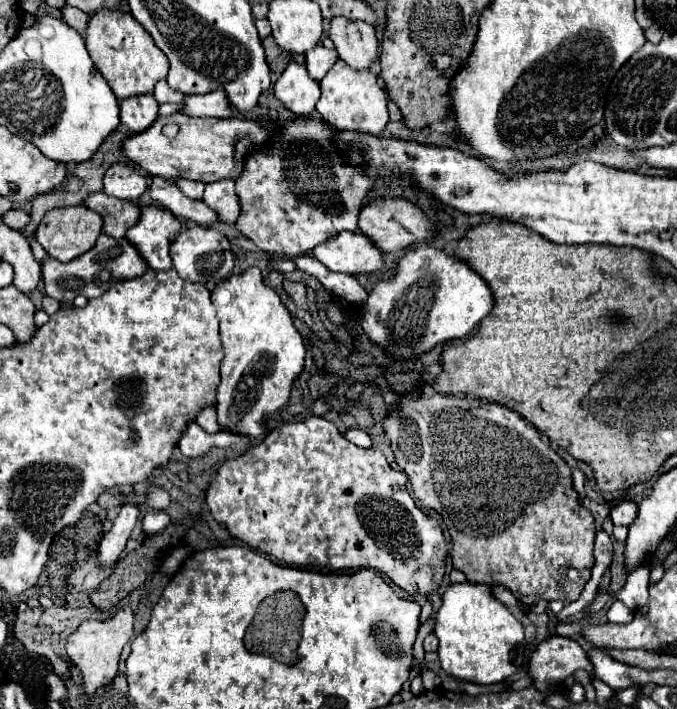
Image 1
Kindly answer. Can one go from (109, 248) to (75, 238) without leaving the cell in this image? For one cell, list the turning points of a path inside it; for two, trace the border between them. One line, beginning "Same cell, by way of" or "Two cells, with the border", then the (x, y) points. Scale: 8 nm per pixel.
Two cells, with the border (49, 256), (62, 263), (70, 262), (72, 259), (76, 259), (76, 257), (80, 257), (80, 255), (90, 251), (103, 234)

